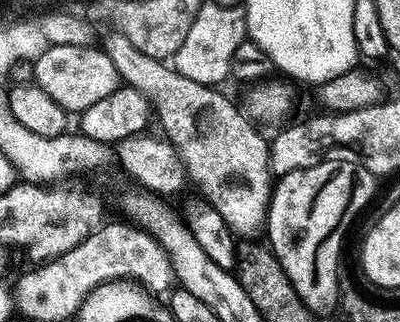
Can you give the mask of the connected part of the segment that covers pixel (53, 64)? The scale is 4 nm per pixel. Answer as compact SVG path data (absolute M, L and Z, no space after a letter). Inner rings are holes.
M60 44L59 46L47 45L42 55L35 57L32 62L32 82L39 86L60 108L67 112L81 112L92 108L104 96L112 96L120 85L116 72L116 64L108 60L108 56L97 45L77 47L75 45Z

